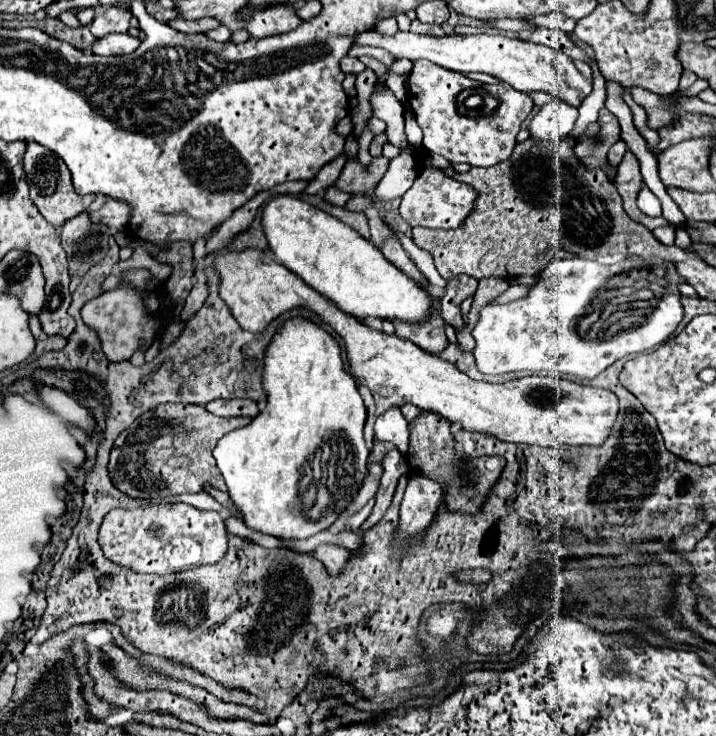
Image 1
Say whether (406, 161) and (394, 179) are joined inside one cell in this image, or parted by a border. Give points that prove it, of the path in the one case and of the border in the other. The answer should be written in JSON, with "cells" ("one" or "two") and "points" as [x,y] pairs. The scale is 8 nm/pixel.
{"cells":"one","points":[[395,168]]}

